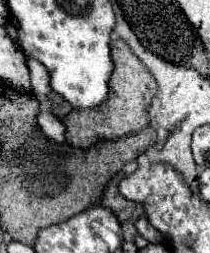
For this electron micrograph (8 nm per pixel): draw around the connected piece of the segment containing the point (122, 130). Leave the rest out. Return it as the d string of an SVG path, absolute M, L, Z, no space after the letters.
M112 39L112 61L114 75L110 79L110 99L96 111L70 111L64 119L66 139L76 149L90 149L106 139L118 139L130 133L138 133L148 125L148 109L158 93L156 79L144 67L144 63L130 51L128 43L122 39Z

